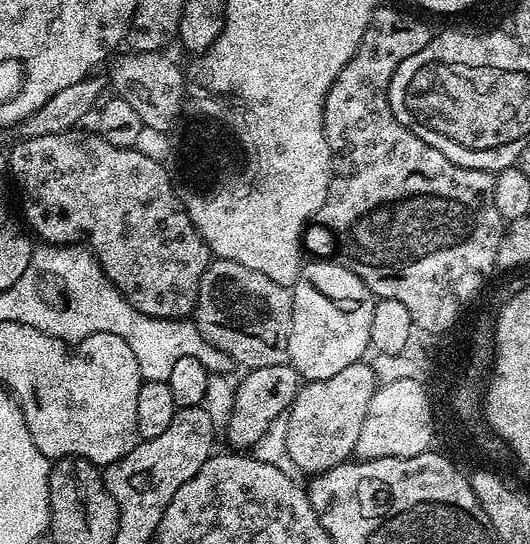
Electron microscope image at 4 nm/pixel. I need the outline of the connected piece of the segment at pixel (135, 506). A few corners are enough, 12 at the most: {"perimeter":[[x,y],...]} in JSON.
{"perimeter":[[178,408],[103,469],[140,524],[211,459],[214,422]]}

